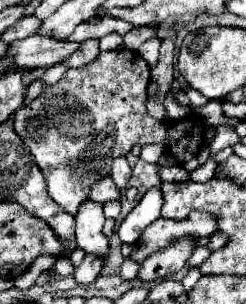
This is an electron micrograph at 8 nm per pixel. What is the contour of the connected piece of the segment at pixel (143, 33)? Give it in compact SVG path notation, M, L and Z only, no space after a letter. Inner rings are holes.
M137 26L123 36L123 42L125 42L125 48L137 50L145 40L155 38L155 36L157 36L157 30L153 26Z

